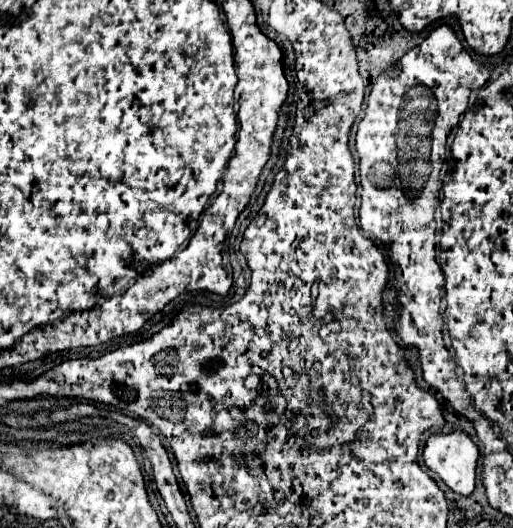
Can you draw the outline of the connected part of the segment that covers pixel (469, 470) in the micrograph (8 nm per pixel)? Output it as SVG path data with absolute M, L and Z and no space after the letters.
M463 429L433 433L423 449L425 465L459 495L471 495L475 489L477 457L479 449Z

